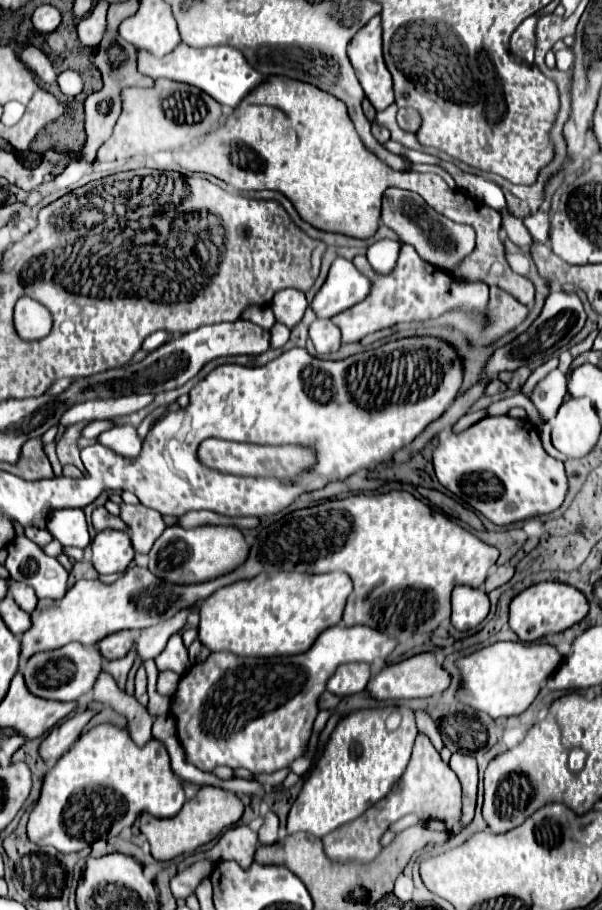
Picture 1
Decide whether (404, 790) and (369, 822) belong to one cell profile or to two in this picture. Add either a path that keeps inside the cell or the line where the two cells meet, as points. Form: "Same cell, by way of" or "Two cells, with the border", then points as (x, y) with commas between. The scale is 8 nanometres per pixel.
Same cell, by way of (390, 807)

